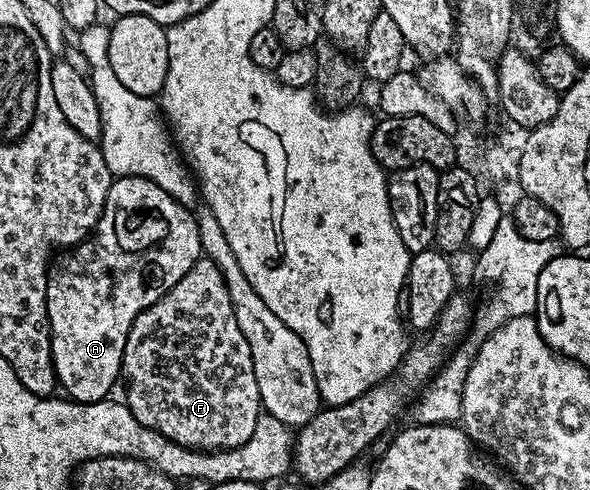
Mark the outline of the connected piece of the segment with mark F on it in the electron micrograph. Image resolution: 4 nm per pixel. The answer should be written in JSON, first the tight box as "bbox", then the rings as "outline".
{"bbox":[121,256,263,450],"outline":[[[204,256],[198,258],[175,288],[135,316],[123,348],[121,373],[126,382],[123,398],[135,420],[194,450],[239,448],[239,444],[251,440],[251,432],[255,432],[255,424],[263,412],[251,347],[239,328],[223,272]]]}

